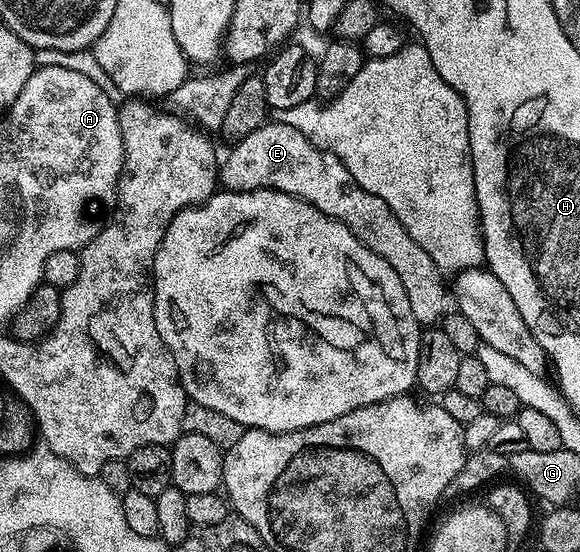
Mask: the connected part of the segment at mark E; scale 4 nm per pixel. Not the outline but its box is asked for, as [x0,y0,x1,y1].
[218,122,450,326]

